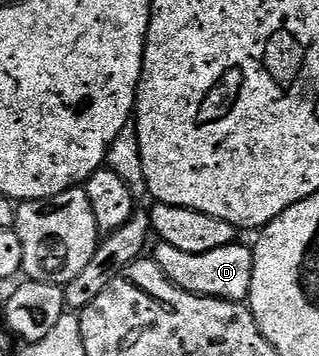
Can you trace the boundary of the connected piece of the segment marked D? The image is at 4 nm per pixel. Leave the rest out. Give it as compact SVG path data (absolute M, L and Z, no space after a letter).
M163 242L157 243L154 259L156 265L182 290L199 296L213 296L219 300L247 301L248 291L252 285L252 248L237 242L210 250L206 254L186 254Z

